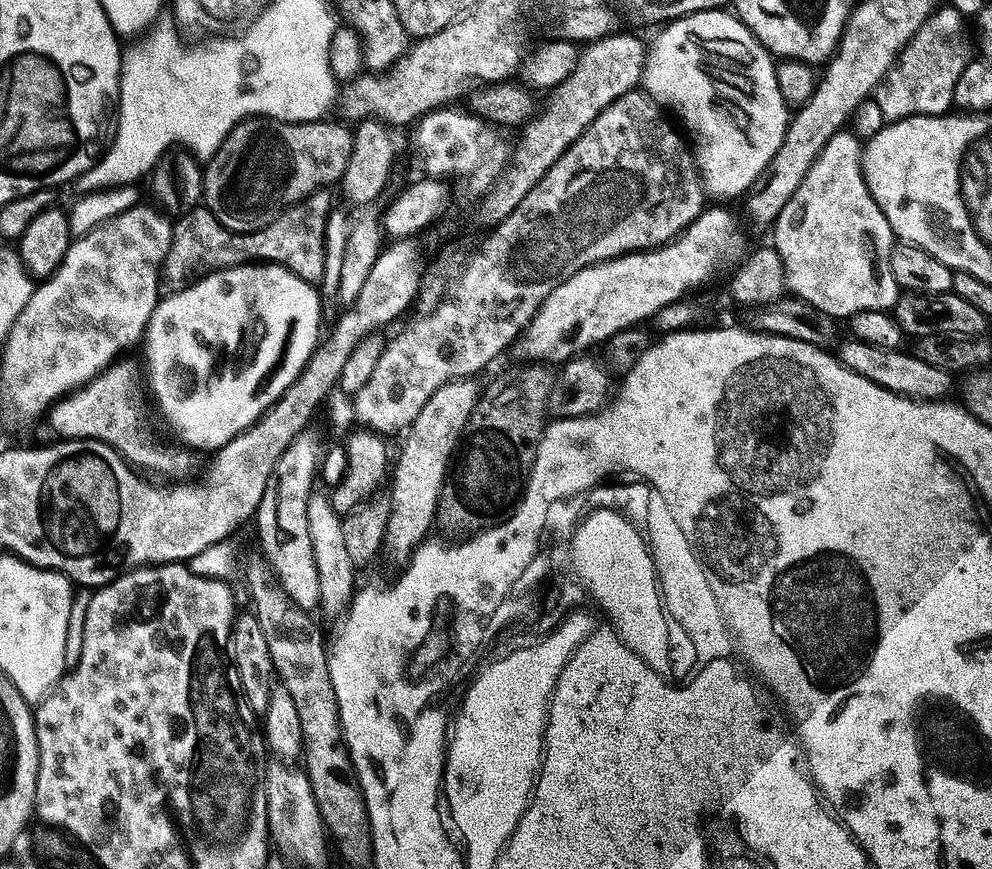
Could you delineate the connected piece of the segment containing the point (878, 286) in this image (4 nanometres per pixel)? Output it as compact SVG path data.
M845 130L835 135L819 155L789 205L776 220L776 253L786 266L788 287L793 297L837 318L851 318L863 312L892 312L902 295L890 270L896 239L889 219L874 202L864 176L864 144Z

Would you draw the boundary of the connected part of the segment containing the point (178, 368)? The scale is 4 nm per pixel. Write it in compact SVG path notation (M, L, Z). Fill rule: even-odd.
M260 262L255 266L230 268L227 272L214 272L212 275L199 280L194 287L182 290L173 296L163 297L160 300L149 323L146 339L142 344L144 356L148 359L146 384L155 403L156 400L160 403L161 414L172 423L172 428L176 431L177 438L180 439L177 441L197 453L204 452L207 448L212 448L211 450L222 449L235 436L240 436L244 429L253 428L288 393L290 386L294 386L294 382L306 370L306 366L322 343L322 335L320 336L320 296L316 291L317 289L313 285L298 278L288 269L281 268L279 264Z

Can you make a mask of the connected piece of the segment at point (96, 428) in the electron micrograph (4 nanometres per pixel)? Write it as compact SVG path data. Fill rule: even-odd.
M128 359L113 363L112 367L106 369L96 380L64 397L47 413L46 420L52 423L57 437L66 440L101 440L141 473L153 472L156 475L153 477L156 478L169 476L169 481L183 481L191 477L188 475L191 474L197 457L187 447L167 448L155 440L152 416L148 413L150 396L142 383L142 368Z

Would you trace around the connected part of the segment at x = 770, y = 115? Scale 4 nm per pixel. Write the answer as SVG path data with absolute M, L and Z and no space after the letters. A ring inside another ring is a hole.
M728 10L696 12L692 16L683 16L681 20L671 21L665 28L668 29L656 41L651 41L648 59L652 62L652 84L642 84L643 91L652 97L660 108L671 113L677 121L679 121L678 119L684 120L682 128L686 133L687 139L690 141L692 151L695 153L696 164L700 169L700 176L704 181L704 190L707 195L716 202L732 202L728 200L738 199L743 192L746 192L745 194L751 193L761 183L762 177L768 171L768 167L770 167L774 156L778 154L778 150L781 149L782 142L786 138L790 123L790 109L786 101L782 98L782 90L778 90L777 61L771 52L767 52L756 41L755 34L740 21L739 16Z

